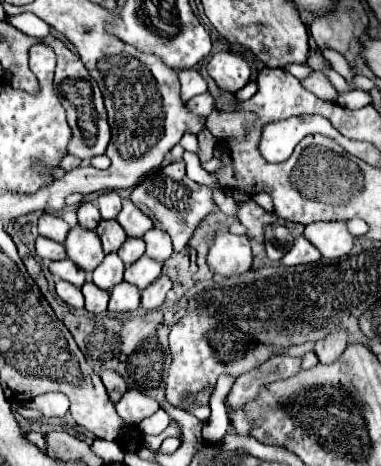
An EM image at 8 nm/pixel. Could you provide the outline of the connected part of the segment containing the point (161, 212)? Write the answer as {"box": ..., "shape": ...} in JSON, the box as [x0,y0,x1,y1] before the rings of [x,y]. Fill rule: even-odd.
{"box":[130,160,216,252],"shape":[[[184,160],[172,162],[150,176],[146,176],[130,194],[130,200],[136,208],[140,208],[146,216],[152,218],[154,226],[168,232],[174,244],[174,252],[180,252],[188,246],[194,230],[200,226],[200,222],[214,210],[216,202],[212,198],[212,190],[208,186],[202,186],[186,176]]]}

